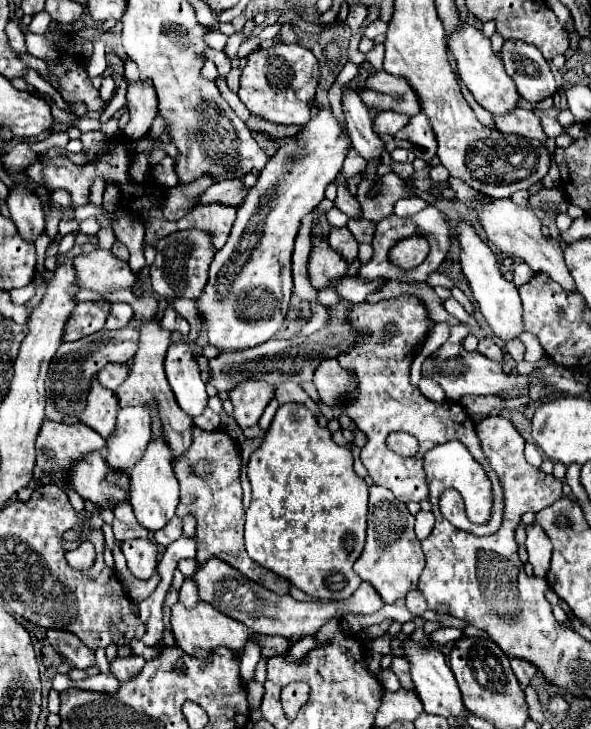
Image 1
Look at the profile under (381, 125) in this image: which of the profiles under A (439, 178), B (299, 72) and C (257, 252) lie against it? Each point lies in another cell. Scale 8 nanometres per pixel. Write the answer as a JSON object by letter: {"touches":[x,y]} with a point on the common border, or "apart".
{"A":"apart","B":"apart","C":"apart"}

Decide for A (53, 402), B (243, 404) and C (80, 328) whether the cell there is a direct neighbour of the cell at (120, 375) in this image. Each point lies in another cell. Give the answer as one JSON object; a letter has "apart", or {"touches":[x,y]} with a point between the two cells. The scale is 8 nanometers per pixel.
{"A":{"touches":[112,361]},"B":"apart","C":"apart"}

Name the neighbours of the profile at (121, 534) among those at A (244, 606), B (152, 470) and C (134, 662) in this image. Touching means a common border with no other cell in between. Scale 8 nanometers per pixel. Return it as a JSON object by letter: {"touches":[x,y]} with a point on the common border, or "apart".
{"A":"apart","B":{"touches":[136,518]},"C":"apart"}

